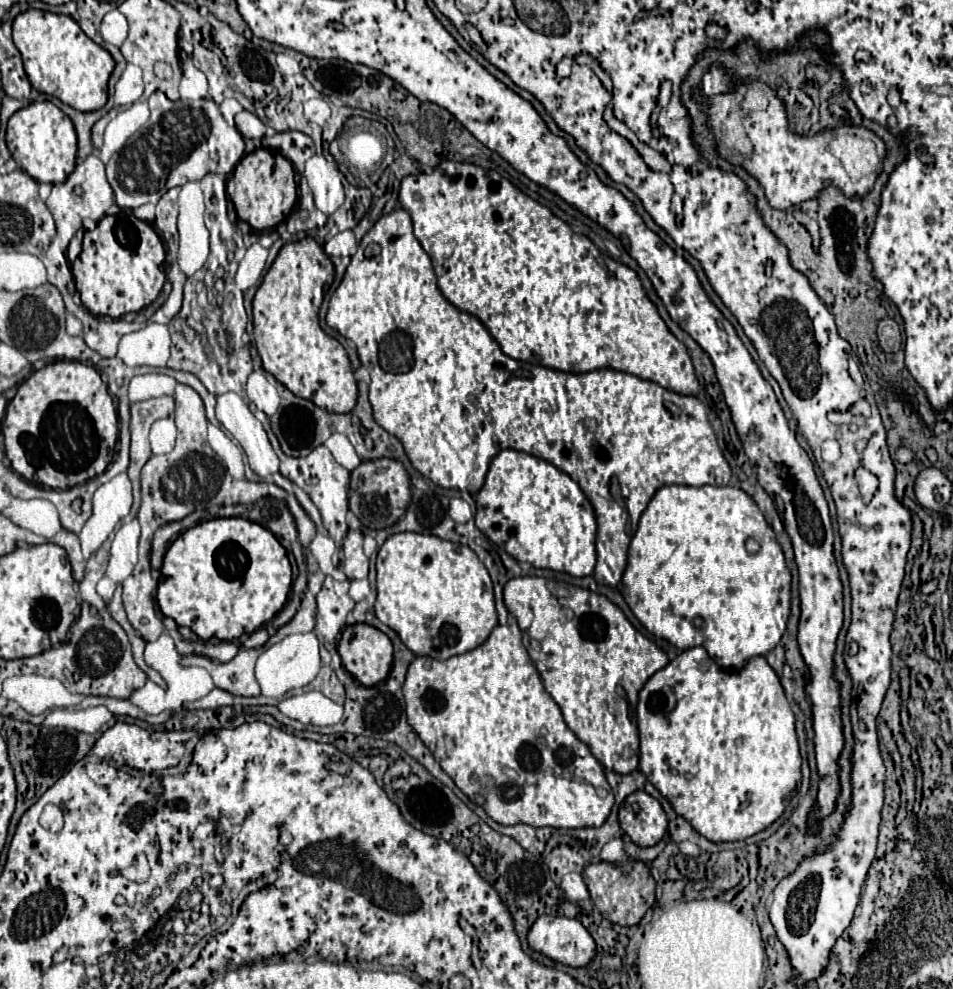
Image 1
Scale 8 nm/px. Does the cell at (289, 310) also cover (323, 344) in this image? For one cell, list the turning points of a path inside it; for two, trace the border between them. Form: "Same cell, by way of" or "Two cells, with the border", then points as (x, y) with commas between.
Same cell, by way of (301, 330), (320, 336)

